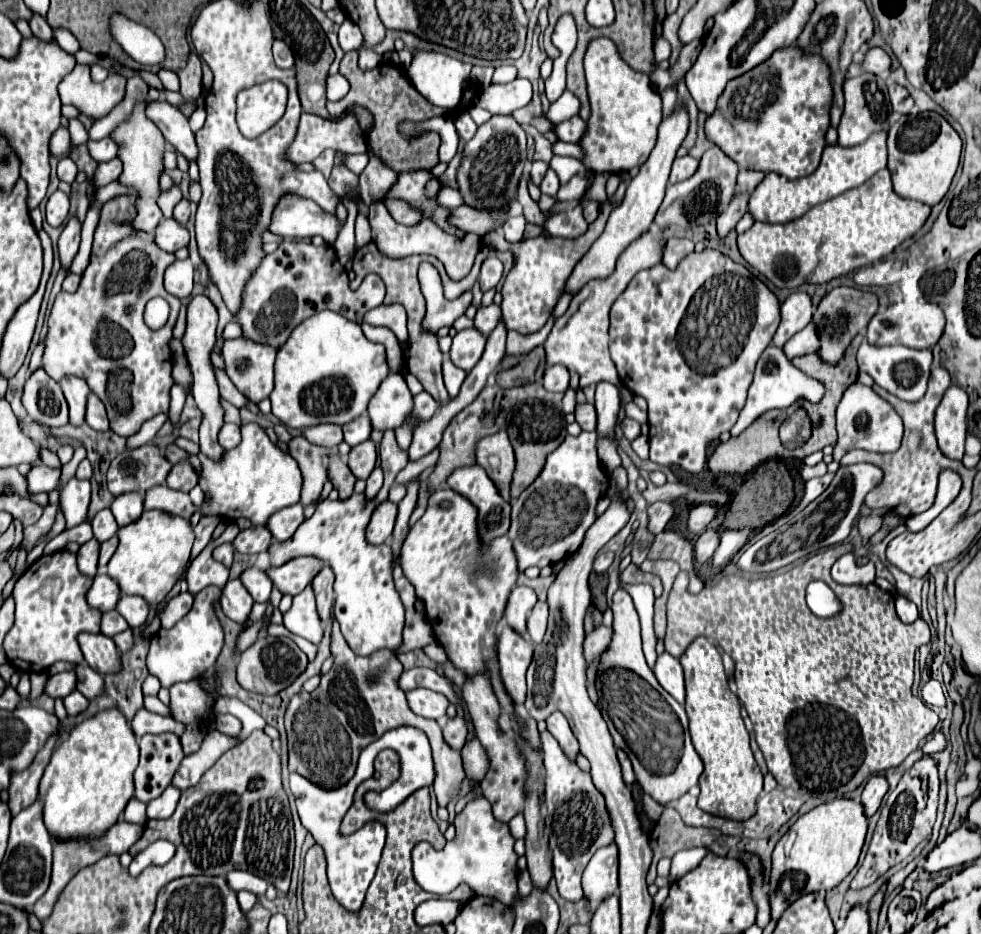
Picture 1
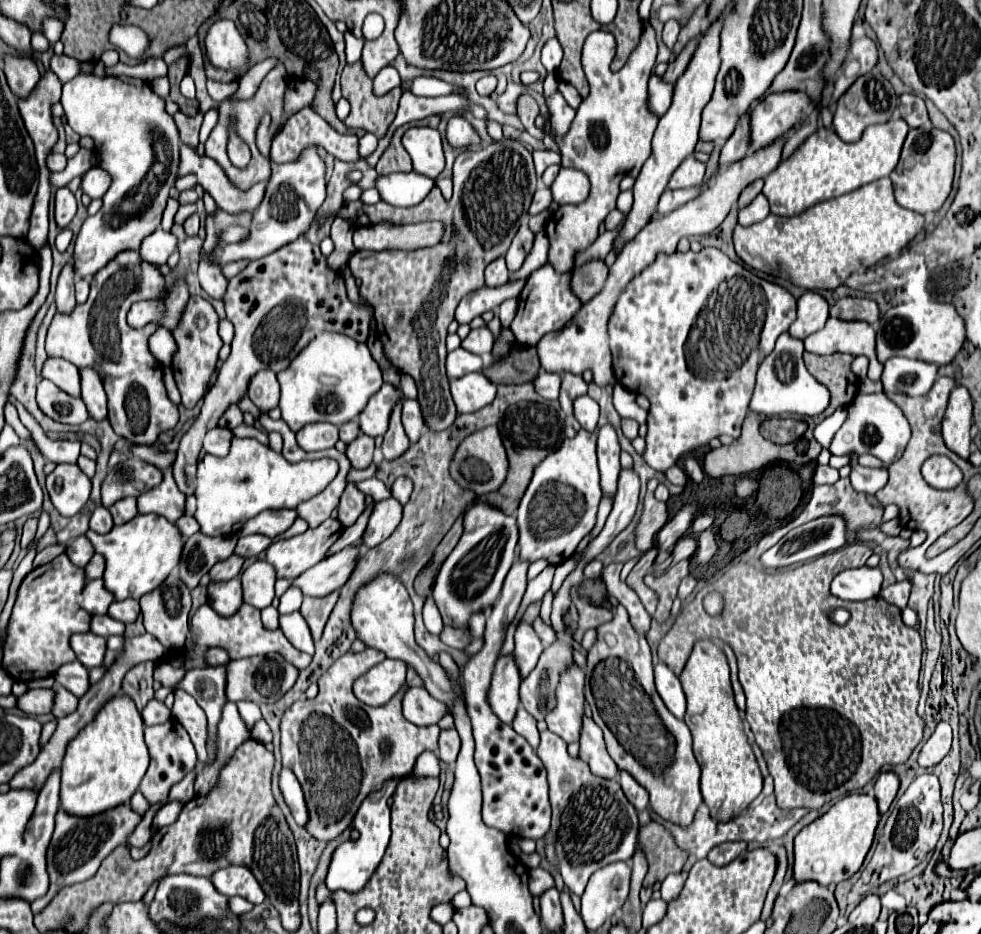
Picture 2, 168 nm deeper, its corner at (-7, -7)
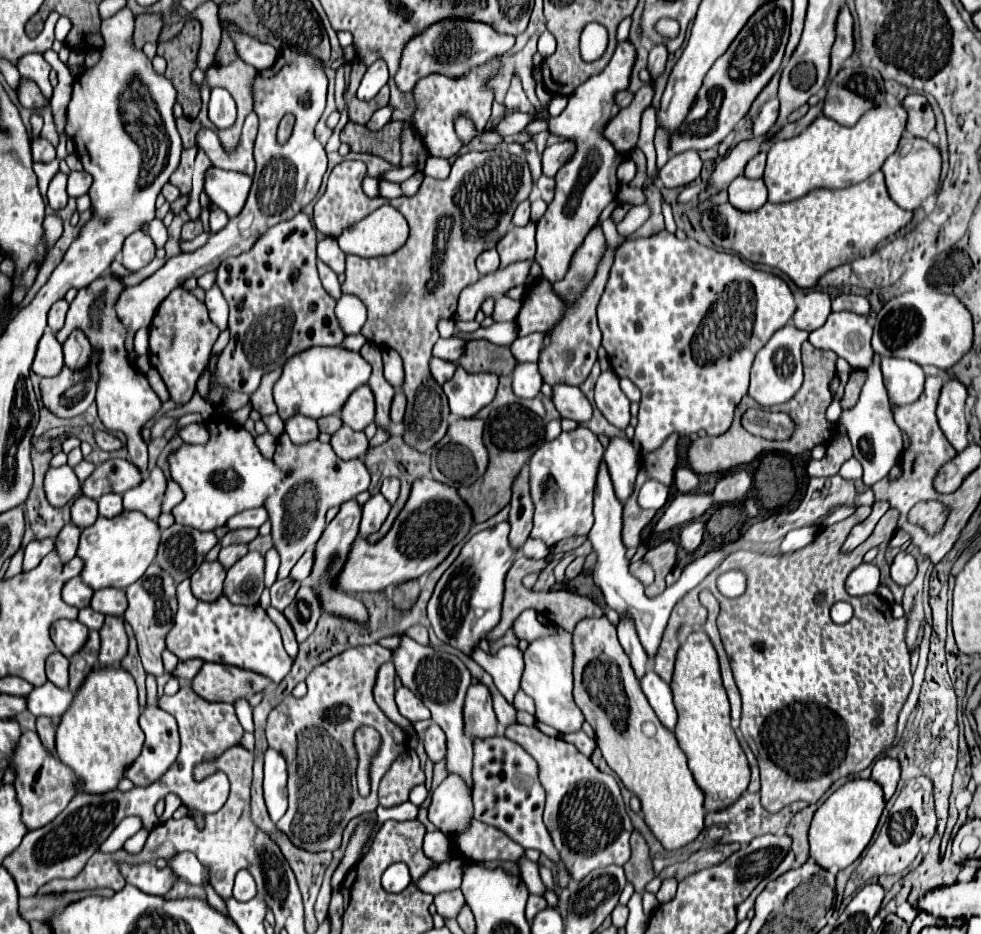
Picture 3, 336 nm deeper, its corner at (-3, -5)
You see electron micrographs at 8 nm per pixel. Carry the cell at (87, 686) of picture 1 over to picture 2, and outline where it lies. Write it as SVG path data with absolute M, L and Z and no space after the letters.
M71 661L59 667L59 671L55 673L55 681L59 681L65 689L69 689L77 697L83 697L91 687L89 671L79 661Z

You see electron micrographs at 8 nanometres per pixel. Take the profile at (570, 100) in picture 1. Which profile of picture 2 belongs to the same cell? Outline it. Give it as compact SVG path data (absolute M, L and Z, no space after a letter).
M561 81L561 83L559 83L559 91L563 93L563 97L565 97L565 101L569 103L569 107L577 109L577 105L581 103L581 97L579 97L577 89L575 89L571 83L565 83L565 81Z

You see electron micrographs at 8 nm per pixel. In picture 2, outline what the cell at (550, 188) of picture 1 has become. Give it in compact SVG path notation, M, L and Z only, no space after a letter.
M539 185L537 191L535 191L535 197L533 197L533 203L531 203L531 209L529 213L535 215L535 213L541 213L545 209L549 209L549 205L553 203L553 195L551 195L551 189L545 187L545 185Z

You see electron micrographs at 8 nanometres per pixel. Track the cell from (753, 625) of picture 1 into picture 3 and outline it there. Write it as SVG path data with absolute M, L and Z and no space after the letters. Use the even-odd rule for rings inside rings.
M861 507L853 517L823 527L807 547L793 553L769 557L741 549L729 555L711 575L707 575L695 589L691 589L683 599L677 601L669 625L663 633L659 651L653 659L655 673L665 683L669 683L673 675L675 655L679 649L679 623L705 623L707 613L699 603L699 593L703 589L709 589L721 605L717 627L725 653L733 659L731 671L743 699L743 715L739 729L757 757L761 771L761 805L769 813L775 813L799 799L807 803L817 803L837 779L847 777L851 773L859 773L869 767L869 763L893 743L897 715L911 691L909 649L905 645L905 617L891 617L891 605L885 599L881 603L881 597L849 597L845 591L845 579L857 565L863 563L863 555L881 543L889 543L889 539L897 531L899 511L889 509L865 543L861 543L851 553L841 553L841 545L849 535L851 527L863 521L865 517L867 509ZM739 567L747 571L747 591L737 599L727 599L717 591L715 579L723 571ZM819 593L823 595L823 601L815 603L815 597ZM841 599L849 601L855 609L851 621L845 625L837 625L829 617L831 605Z

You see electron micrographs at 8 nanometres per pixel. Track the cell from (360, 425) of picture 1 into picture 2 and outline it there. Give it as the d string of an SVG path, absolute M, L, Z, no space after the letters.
M353 419L353 421L349 421L347 425L341 425L341 427L339 427L339 439L345 441L345 443L355 441L359 433L361 433L361 429L359 429L359 419Z

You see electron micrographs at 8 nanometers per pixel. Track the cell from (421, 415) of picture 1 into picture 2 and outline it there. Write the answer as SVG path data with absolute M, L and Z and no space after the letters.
M417 399L403 401L403 427L411 443L417 443L421 433L427 429L427 423L425 423L425 417Z

